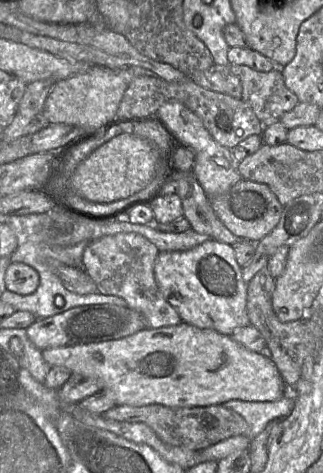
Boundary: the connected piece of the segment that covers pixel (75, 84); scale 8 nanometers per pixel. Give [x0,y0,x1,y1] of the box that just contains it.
[42,65,161,131]

